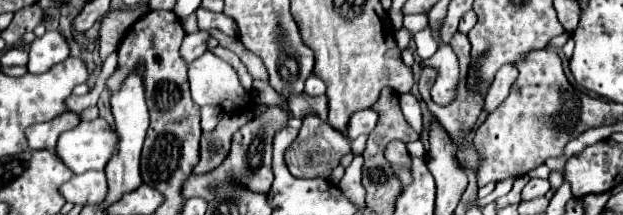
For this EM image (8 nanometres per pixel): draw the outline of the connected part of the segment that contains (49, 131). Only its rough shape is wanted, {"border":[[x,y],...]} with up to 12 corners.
{"border":[[67,110],[25,130],[29,148],[57,146],[59,134],[81,122]]}

